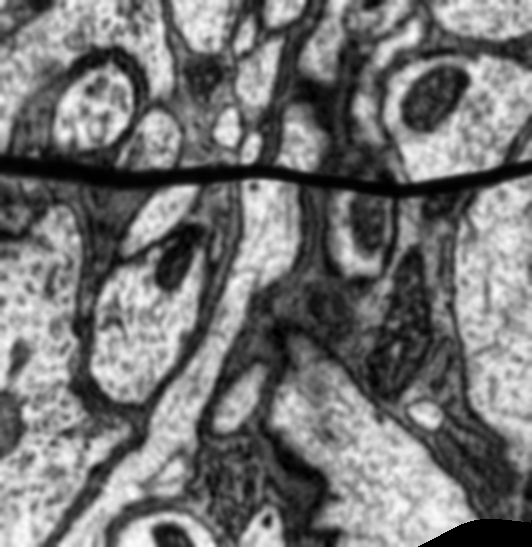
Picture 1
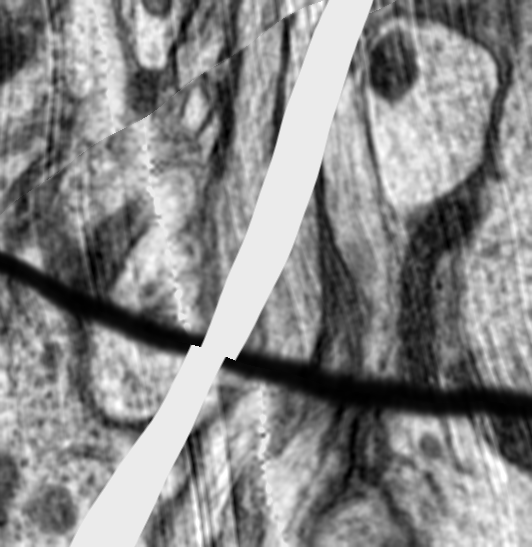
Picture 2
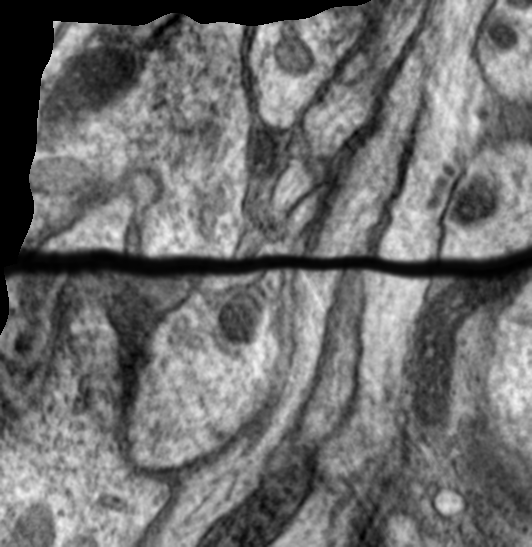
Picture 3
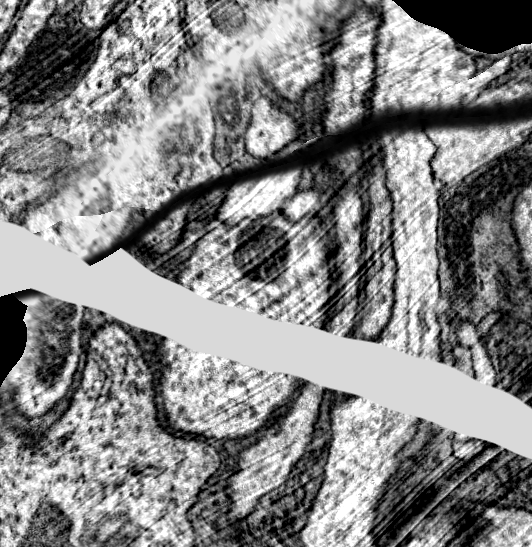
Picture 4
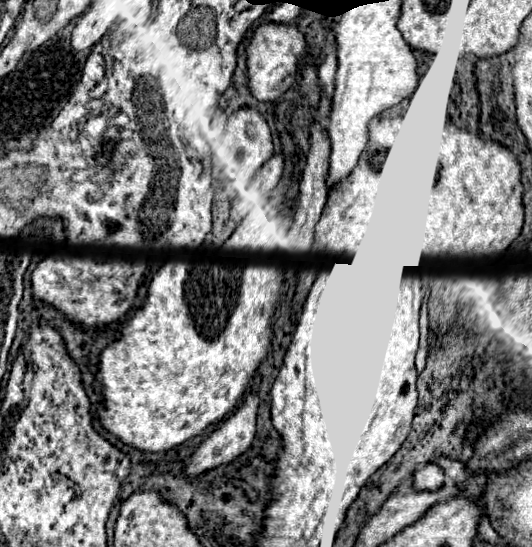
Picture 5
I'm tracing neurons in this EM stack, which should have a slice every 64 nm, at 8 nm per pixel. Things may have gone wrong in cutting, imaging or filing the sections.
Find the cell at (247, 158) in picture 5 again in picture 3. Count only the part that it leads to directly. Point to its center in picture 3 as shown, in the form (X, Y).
(293, 185)

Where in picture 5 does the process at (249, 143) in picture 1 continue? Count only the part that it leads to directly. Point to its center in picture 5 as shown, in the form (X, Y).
(265, 182)

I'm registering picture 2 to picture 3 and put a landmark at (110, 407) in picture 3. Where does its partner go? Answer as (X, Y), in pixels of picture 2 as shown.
(76, 359)

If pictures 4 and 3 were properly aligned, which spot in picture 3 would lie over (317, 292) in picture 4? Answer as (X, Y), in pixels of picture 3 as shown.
(281, 357)

